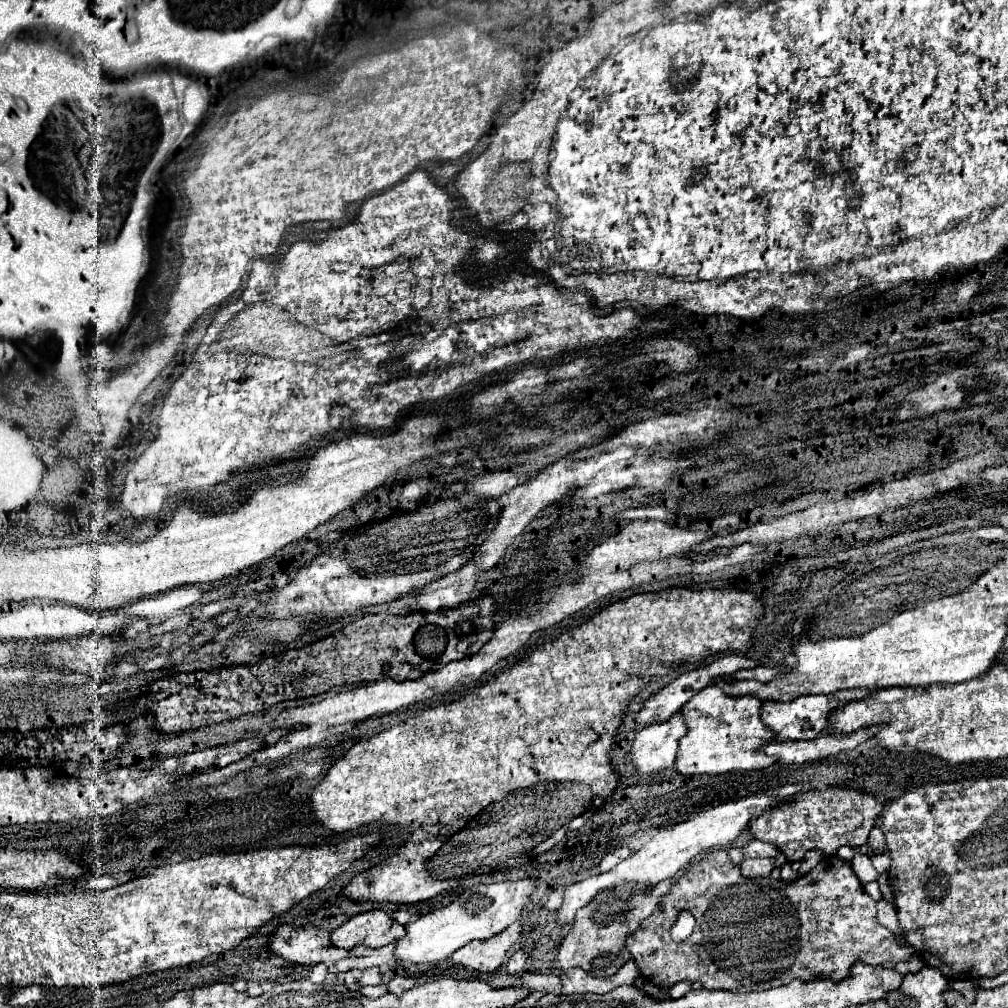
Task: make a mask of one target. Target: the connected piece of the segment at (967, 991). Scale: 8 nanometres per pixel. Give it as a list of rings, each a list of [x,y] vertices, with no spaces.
[[[960,979],[960,981],[950,981],[950,989],[962,993],[968,1001],[974,1001],[974,993],[972,989],[976,989],[978,985],[974,981],[968,981],[968,979]]]

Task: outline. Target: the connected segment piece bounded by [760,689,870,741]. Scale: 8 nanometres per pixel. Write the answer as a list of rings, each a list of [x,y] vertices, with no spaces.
[[[856,689],[856,691],[848,691],[848,693],[830,693],[828,697],[824,697],[824,695],[820,695],[820,697],[798,697],[796,701],[788,701],[788,703],[764,701],[760,707],[760,719],[774,733],[774,741],[814,739],[814,737],[818,737],[830,729],[828,715],[832,709],[836,709],[836,707],[840,707],[852,699],[866,697],[868,693],[870,693],[870,689]]]

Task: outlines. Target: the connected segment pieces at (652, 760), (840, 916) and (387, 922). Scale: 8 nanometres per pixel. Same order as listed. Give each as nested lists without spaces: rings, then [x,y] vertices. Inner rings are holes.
[[[674,713],[666,723],[654,723],[636,733],[626,761],[636,767],[636,773],[650,775],[674,765],[678,739],[686,733],[684,717]]]
[[[722,849],[700,855],[698,861],[684,869],[684,875],[662,897],[654,913],[644,919],[632,935],[628,935],[626,947],[632,953],[642,977],[650,985],[668,989],[678,981],[700,981],[704,989],[728,989],[742,993],[772,989],[796,977],[828,977],[832,981],[840,981],[850,975],[848,969],[854,961],[882,965],[886,961],[906,961],[914,955],[914,951],[900,947],[894,933],[876,921],[876,903],[864,891],[848,861],[842,861],[836,855],[824,857],[812,871],[792,883],[786,883],[782,879],[770,877],[744,877],[740,867],[732,865],[726,851]],[[680,909],[686,909],[694,915],[696,927],[686,941],[674,943],[668,935],[668,929]]]
[[[372,909],[366,913],[354,915],[350,921],[340,925],[334,933],[330,933],[330,939],[336,947],[350,949],[354,945],[366,945],[366,947],[384,947],[400,937],[404,937],[406,927],[400,925],[396,919],[392,919],[382,909]]]

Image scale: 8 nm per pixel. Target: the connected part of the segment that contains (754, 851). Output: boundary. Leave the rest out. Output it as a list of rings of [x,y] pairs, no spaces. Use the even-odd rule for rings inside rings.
[[[752,839],[752,841],[742,845],[744,859],[750,859],[750,857],[776,857],[780,851],[774,849],[774,847],[776,845],[772,845],[772,843],[762,843],[762,841]]]

